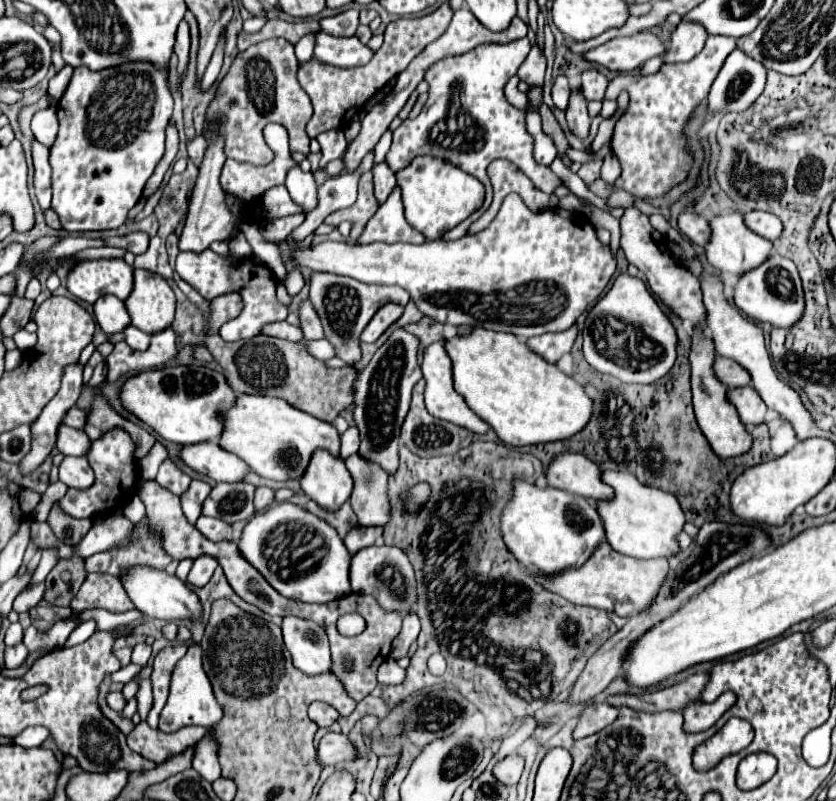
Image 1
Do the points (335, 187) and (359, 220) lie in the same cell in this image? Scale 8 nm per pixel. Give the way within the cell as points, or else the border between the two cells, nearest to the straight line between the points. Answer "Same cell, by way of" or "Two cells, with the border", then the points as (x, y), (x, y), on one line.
Two cells, with the border (324, 223), (327, 216), (330, 216), (333, 212), (350, 208), (355, 204), (356, 197), (358, 197), (359, 178), (365, 172), (371, 172)

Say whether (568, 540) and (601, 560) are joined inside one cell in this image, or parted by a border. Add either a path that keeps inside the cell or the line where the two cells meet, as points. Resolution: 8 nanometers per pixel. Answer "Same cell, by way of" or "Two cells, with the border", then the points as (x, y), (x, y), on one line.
Two cells, with the border (528, 573), (556, 576), (567, 570), (576, 570), (587, 561), (589, 556), (592, 556), (595, 548), (598, 548), (600, 543), (606, 541)

